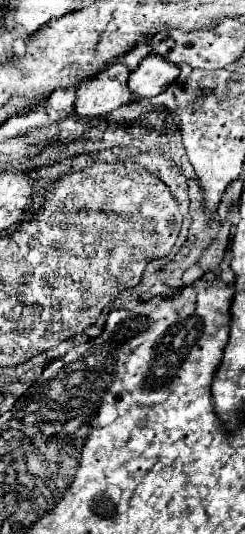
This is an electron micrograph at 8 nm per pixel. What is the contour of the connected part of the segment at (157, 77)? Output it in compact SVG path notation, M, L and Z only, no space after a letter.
M149 55L141 61L141 65L131 73L127 85L133 95L139 99L157 97L179 77L179 65L163 59L161 55Z

